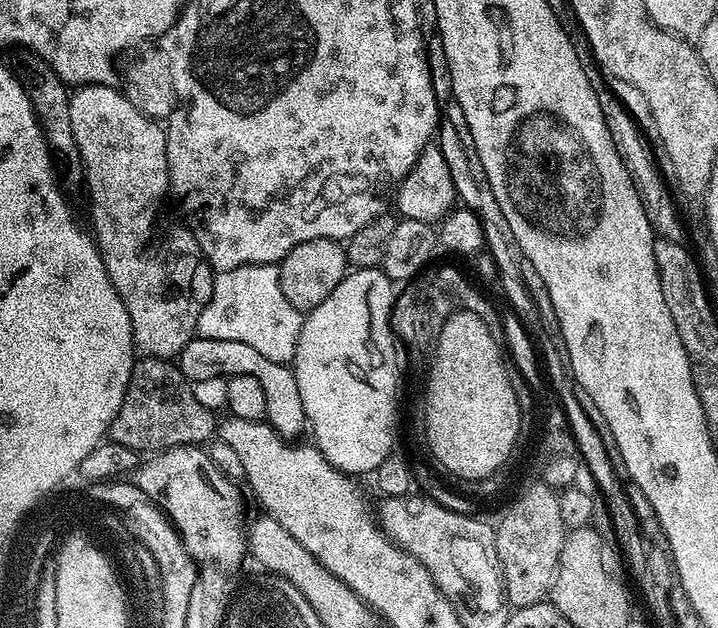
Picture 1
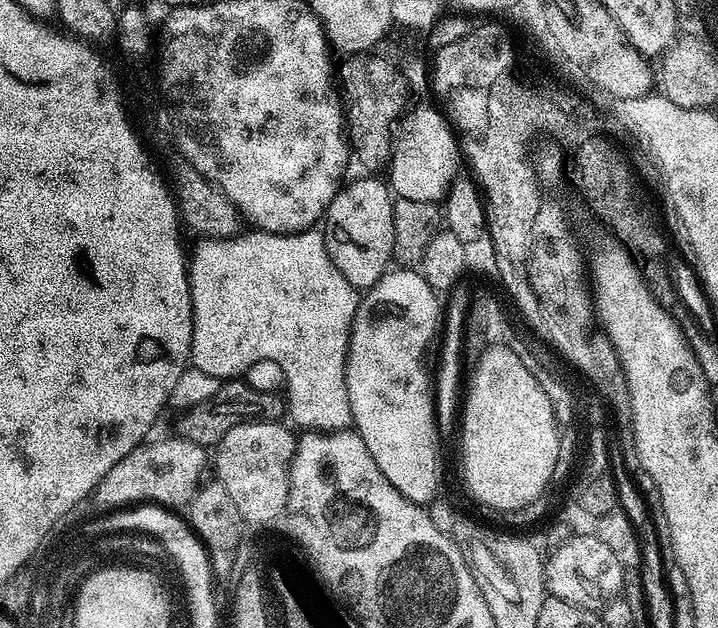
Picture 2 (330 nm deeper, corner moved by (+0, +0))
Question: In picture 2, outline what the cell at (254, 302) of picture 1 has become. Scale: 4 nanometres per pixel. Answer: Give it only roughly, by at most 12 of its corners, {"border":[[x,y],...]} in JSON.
{"border":[[324,233],[190,252],[191,367],[278,362],[300,430],[352,424],[360,296]]}

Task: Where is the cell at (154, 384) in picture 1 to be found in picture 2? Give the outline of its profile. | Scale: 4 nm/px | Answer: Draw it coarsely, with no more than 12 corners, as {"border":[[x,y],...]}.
{"border":[[247,379],[221,383],[179,417],[179,435],[208,450],[234,426],[279,421],[283,395]]}

